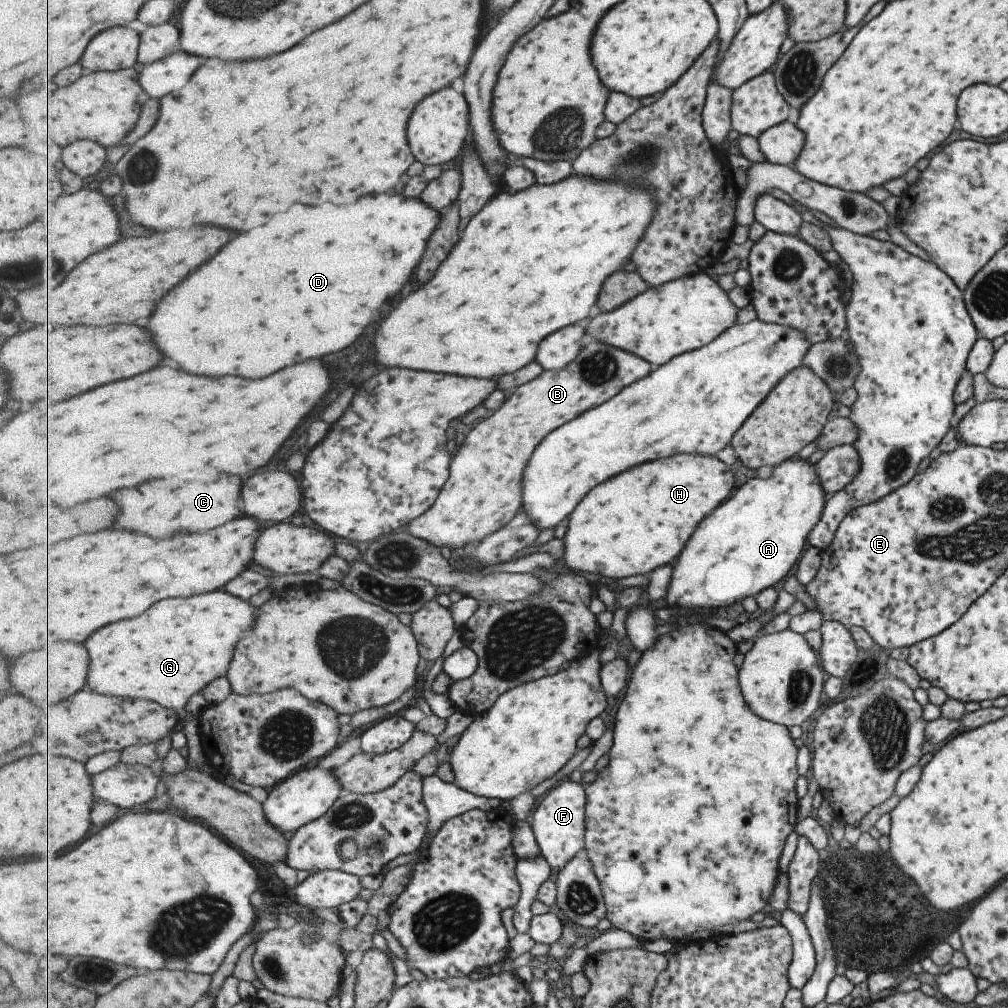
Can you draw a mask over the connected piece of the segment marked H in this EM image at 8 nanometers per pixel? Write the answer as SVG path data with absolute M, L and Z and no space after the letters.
M677 454L647 462L597 486L577 506L563 538L563 561L570 571L622 579L649 576L655 568L673 562L696 529L735 488L735 474L719 458Z

